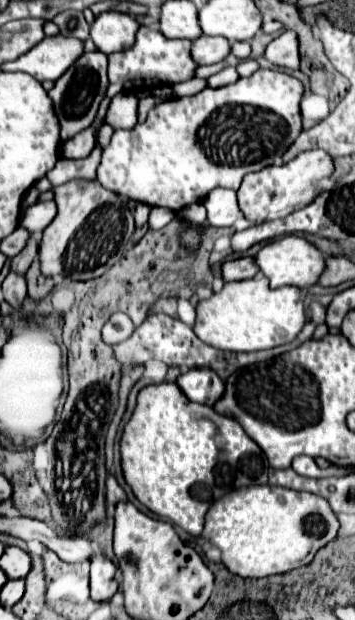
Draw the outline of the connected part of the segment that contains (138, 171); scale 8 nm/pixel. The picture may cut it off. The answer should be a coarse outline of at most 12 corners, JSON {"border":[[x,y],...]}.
{"border":[[259,69],[119,129],[97,179],[171,211],[281,165],[299,79]]}

